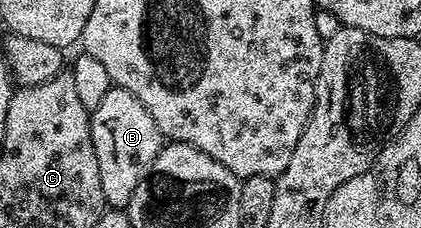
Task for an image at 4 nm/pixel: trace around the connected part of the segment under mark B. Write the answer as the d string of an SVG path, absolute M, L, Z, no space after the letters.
M115 85L109 89L106 97L102 97L98 109L90 112L90 118L105 204L112 209L127 208L130 197L134 197L134 189L138 189L138 181L146 178L163 149L165 137L158 125L154 125L154 117L150 117L146 105L142 105L134 93L126 93L126 89Z

